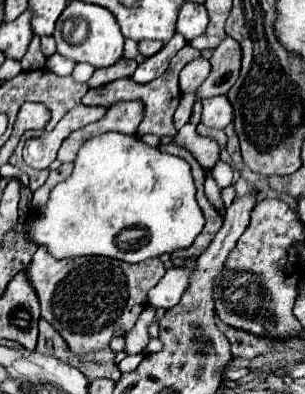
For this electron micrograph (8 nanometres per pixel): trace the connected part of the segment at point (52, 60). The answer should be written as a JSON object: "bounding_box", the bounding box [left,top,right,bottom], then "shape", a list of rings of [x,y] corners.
{"bounding_box":[46,53,75,76],"shape":[[[55,53],[46,60],[46,68],[59,76],[70,75],[75,64],[75,62],[61,56],[59,53]]]}

